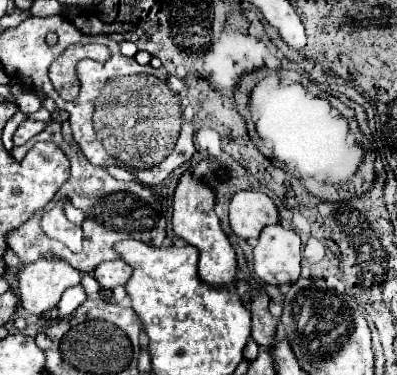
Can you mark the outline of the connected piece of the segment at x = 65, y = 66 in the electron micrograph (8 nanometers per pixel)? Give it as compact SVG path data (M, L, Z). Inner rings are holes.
M87 44L87 46L69 46L61 58L53 62L49 68L49 78L63 100L75 100L79 94L79 78L77 78L77 62L89 56L87 48L107 48L103 44Z

